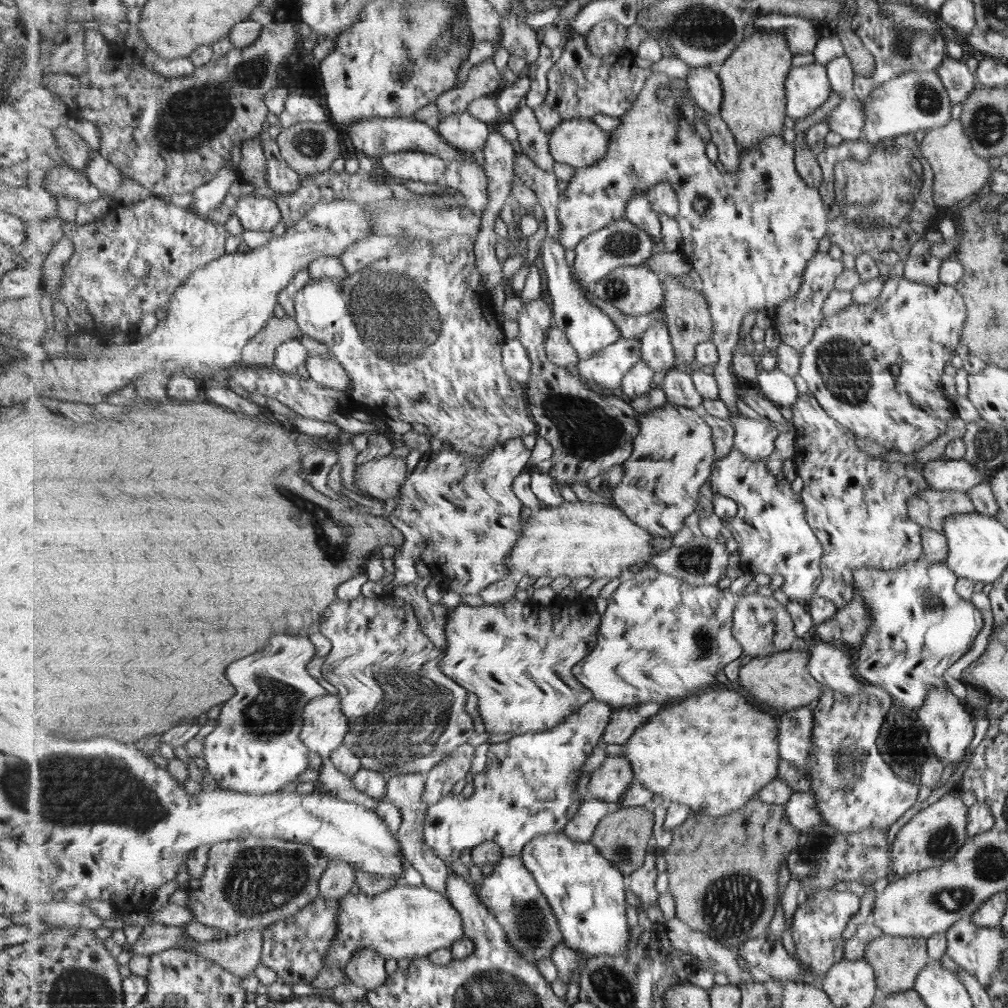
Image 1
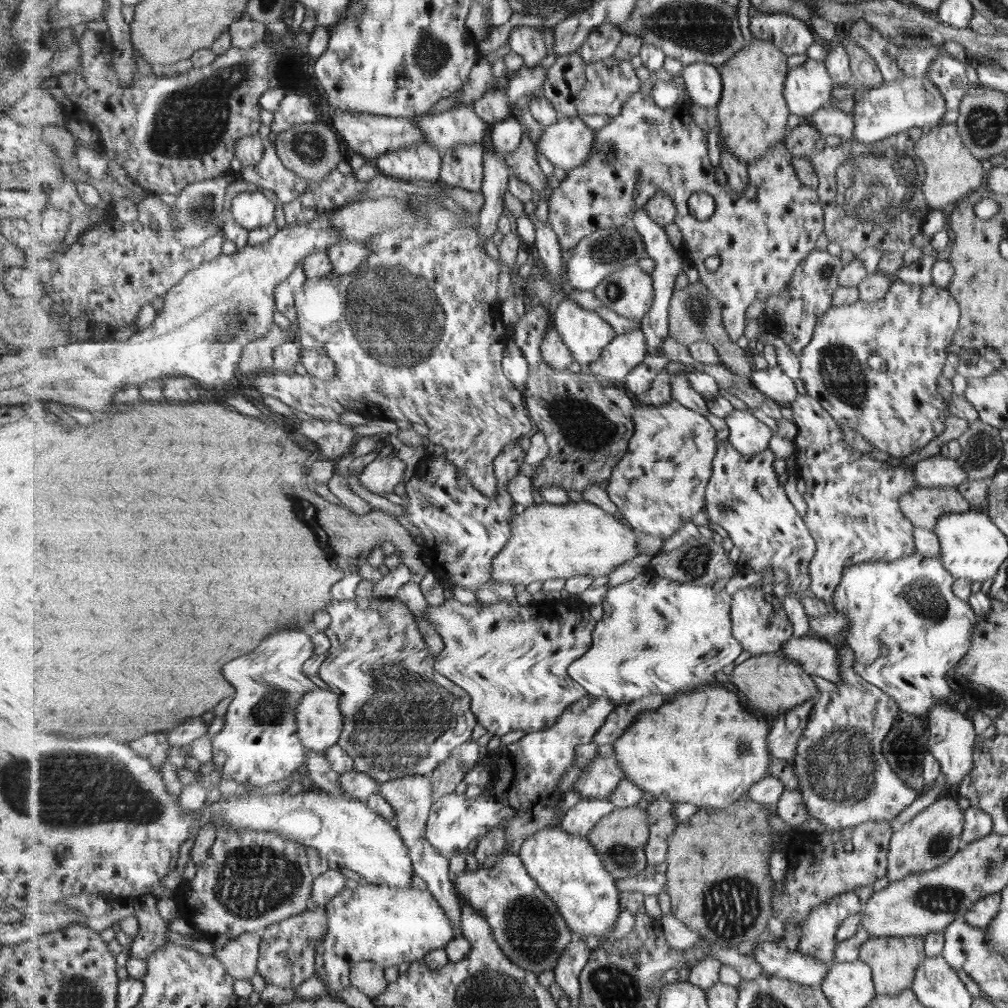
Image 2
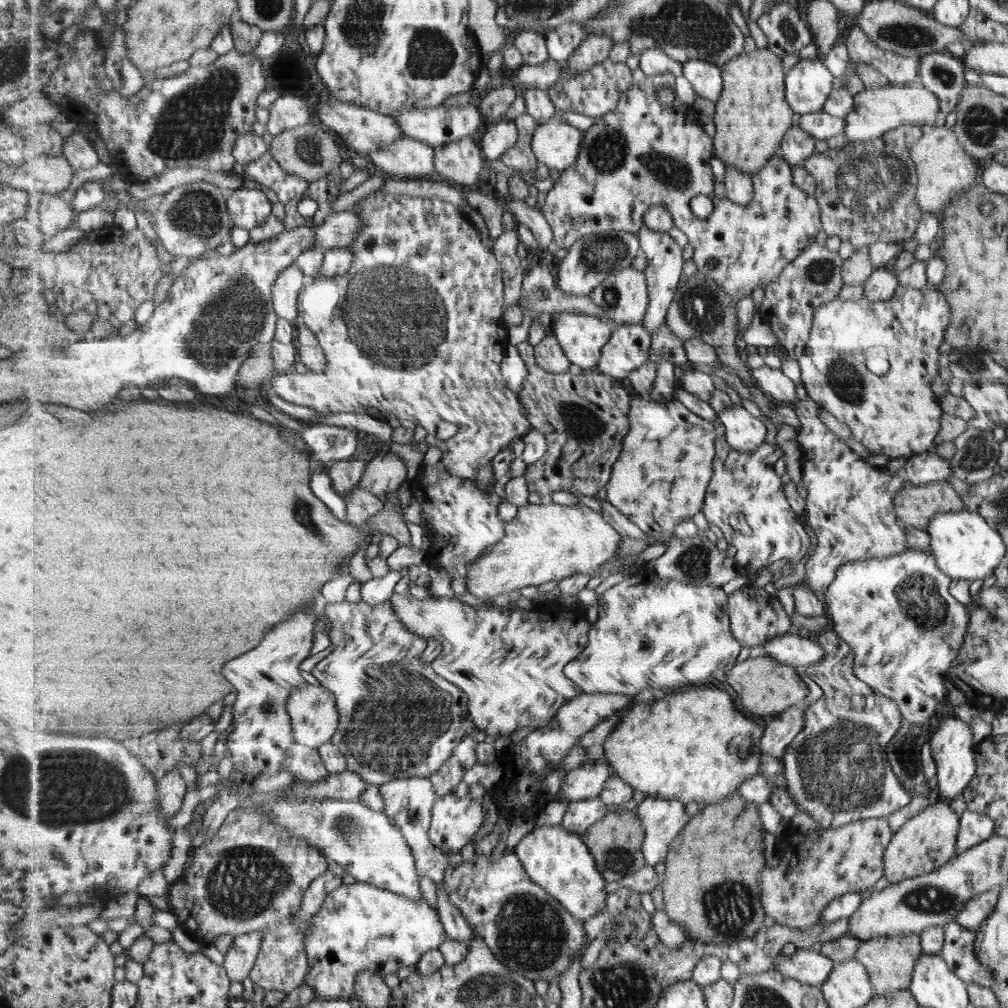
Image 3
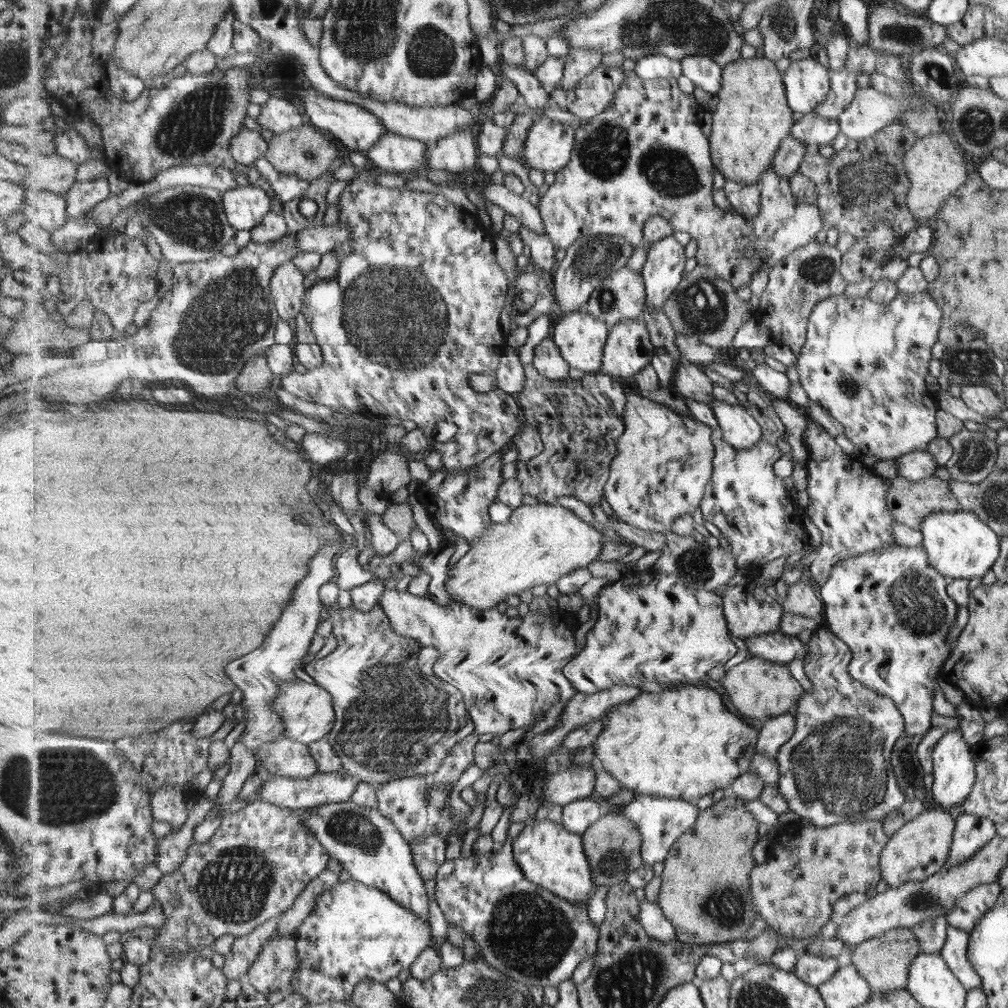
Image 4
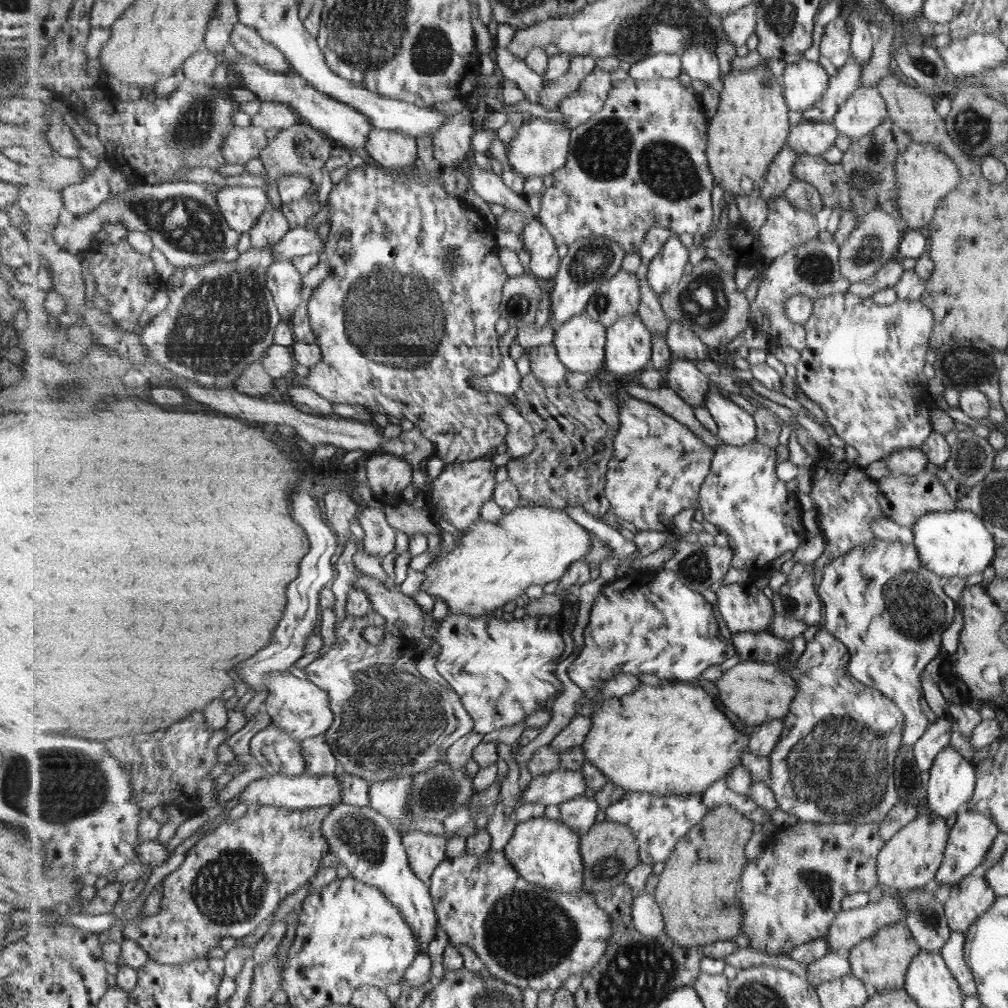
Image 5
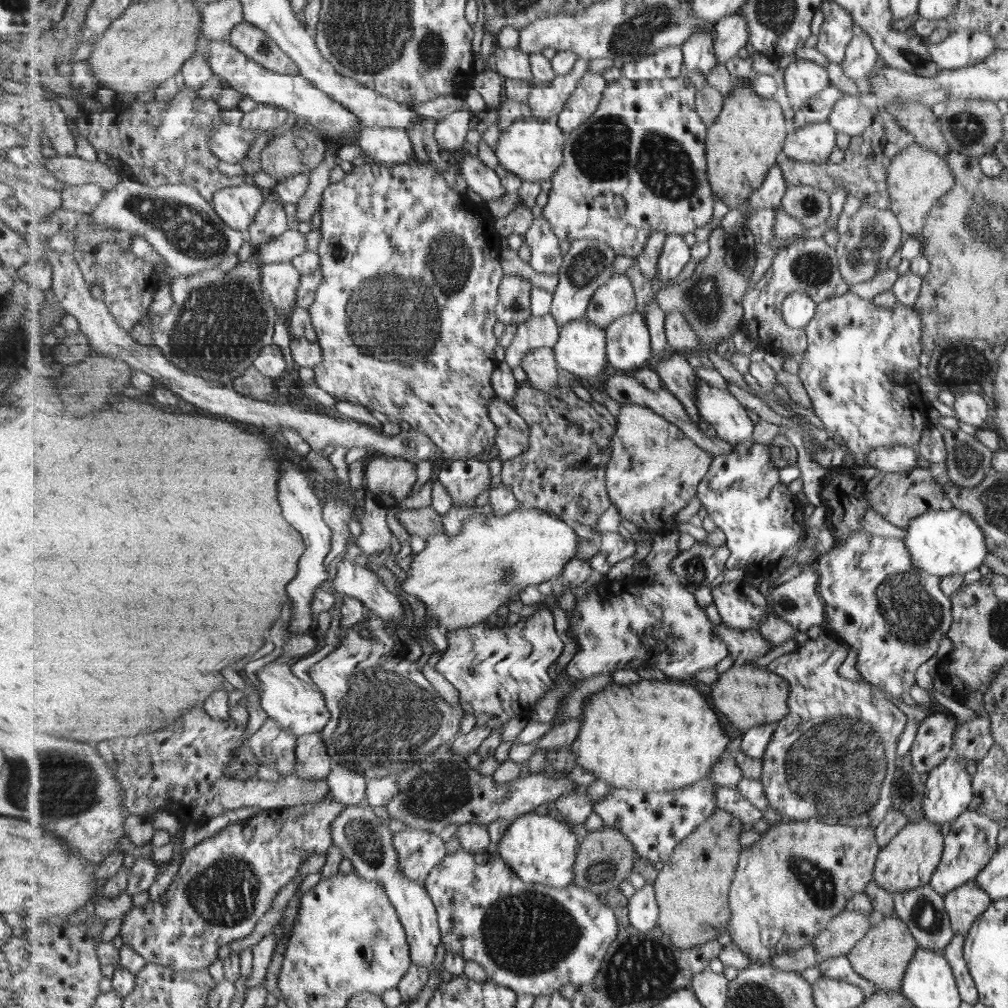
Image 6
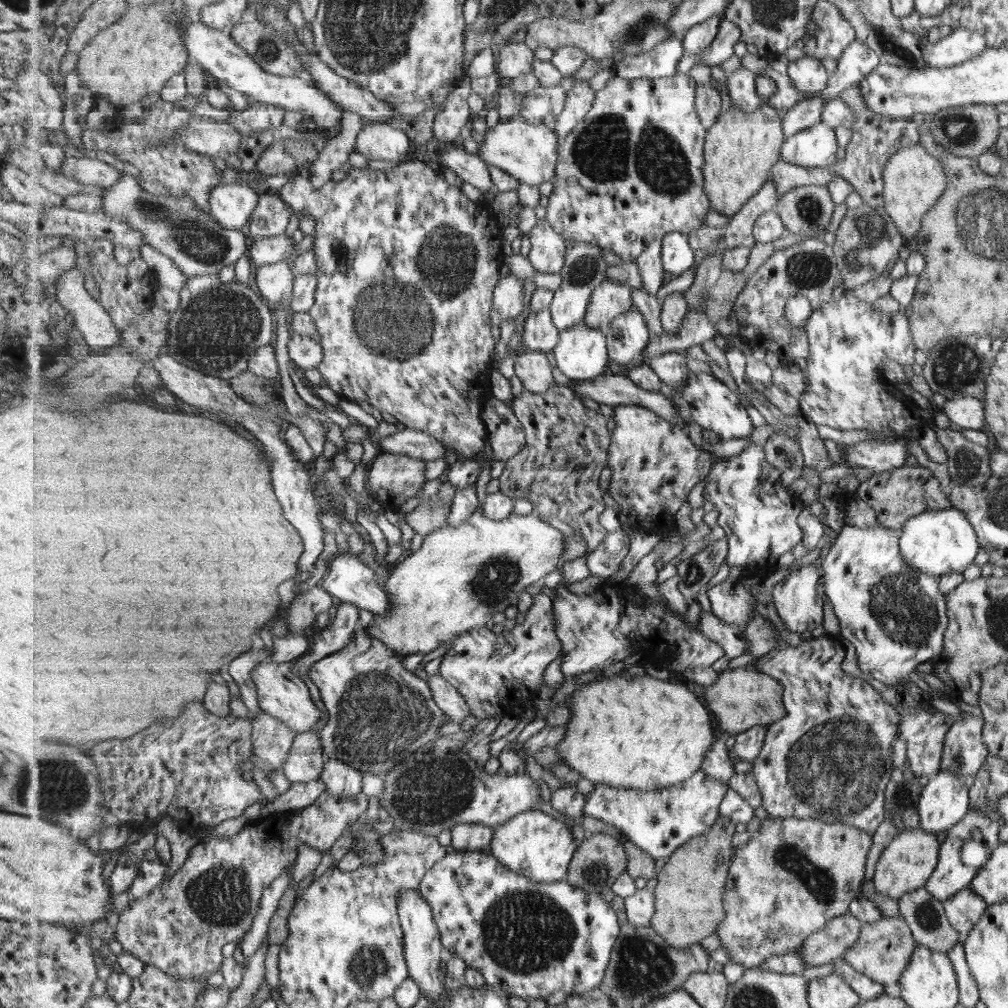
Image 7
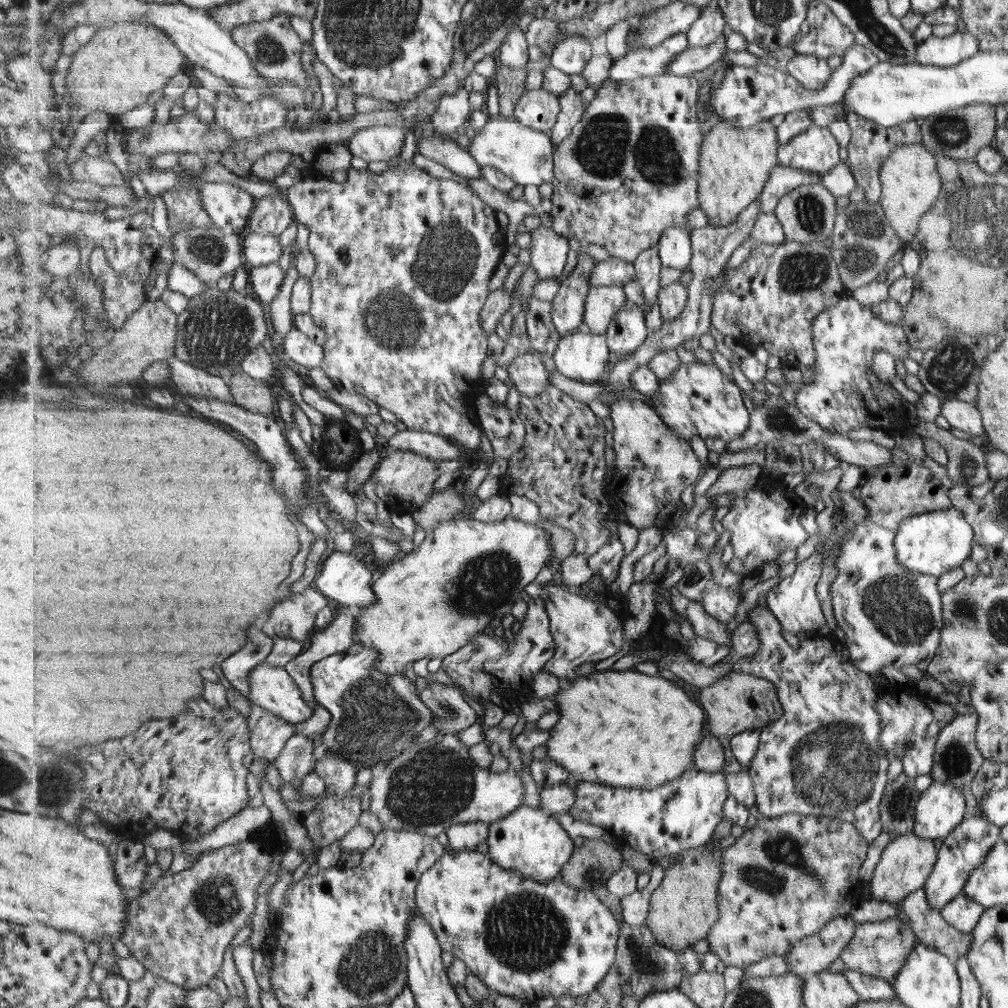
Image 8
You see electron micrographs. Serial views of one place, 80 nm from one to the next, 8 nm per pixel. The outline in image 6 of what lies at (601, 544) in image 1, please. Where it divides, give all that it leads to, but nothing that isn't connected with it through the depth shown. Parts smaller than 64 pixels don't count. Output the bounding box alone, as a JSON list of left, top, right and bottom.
[401,507,579,632]

